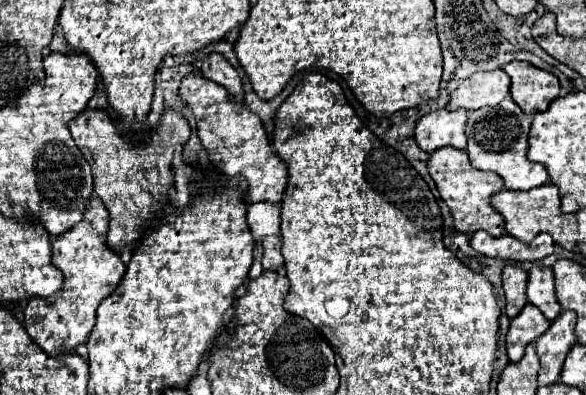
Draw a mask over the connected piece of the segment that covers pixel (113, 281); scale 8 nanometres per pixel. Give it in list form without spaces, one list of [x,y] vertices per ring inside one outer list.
[[[92,197],[90,203],[86,203],[84,219],[70,227],[66,235],[52,239],[52,263],[64,275],[62,291],[48,299],[34,297],[24,309],[24,327],[28,335],[52,357],[74,351],[80,343],[88,341],[88,335],[96,323],[98,305],[108,295],[112,295],[122,275],[126,273],[126,265],[122,263],[120,255],[116,251],[110,251],[110,247],[106,245],[106,231],[108,211],[98,197]]]

